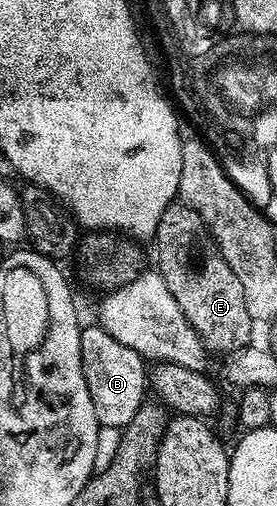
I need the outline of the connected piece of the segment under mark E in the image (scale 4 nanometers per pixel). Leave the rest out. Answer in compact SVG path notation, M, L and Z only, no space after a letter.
M170 206L170 214L164 212L166 218L160 216L160 224L152 239L153 245L158 245L156 270L162 275L164 284L168 284L168 292L176 296L176 304L180 304L180 312L184 312L188 324L196 328L211 351L239 350L252 342L252 321L244 304L243 287L228 266L228 260L218 250L204 220L200 215L194 218L196 211L190 214L192 209L185 206L182 210L173 210Z

